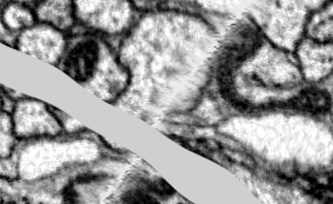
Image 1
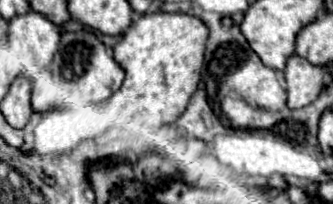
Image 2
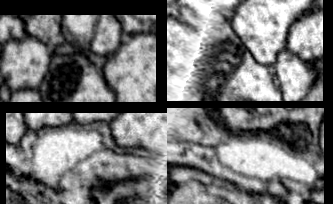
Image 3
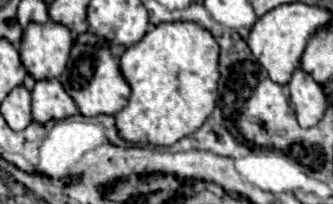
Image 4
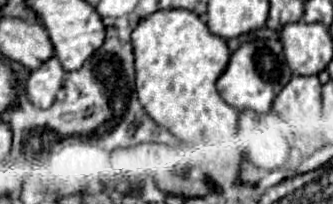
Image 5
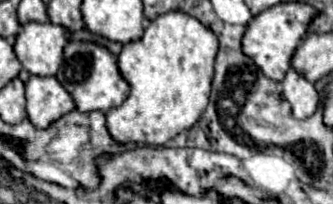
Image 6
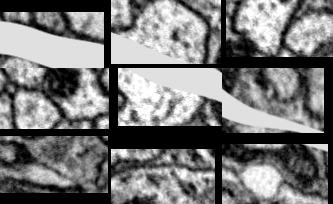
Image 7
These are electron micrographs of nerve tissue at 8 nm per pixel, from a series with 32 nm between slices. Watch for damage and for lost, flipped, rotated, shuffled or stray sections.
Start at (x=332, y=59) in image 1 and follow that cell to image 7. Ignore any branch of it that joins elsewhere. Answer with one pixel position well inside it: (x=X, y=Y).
(x=284, y=78)

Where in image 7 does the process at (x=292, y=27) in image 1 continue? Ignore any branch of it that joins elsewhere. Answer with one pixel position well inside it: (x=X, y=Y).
(x=261, y=19)

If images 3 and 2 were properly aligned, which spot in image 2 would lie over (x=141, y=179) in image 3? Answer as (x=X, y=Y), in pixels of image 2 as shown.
(x=141, y=166)

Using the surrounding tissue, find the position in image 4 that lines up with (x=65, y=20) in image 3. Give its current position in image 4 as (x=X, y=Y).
(x=93, y=6)

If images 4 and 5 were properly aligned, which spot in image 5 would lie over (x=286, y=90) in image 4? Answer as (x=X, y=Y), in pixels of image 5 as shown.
(x=63, y=75)

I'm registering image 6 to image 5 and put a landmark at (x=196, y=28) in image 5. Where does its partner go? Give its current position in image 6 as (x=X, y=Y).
(x=154, y=32)

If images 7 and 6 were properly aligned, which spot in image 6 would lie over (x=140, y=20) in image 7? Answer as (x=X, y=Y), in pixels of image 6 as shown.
(x=149, y=35)

